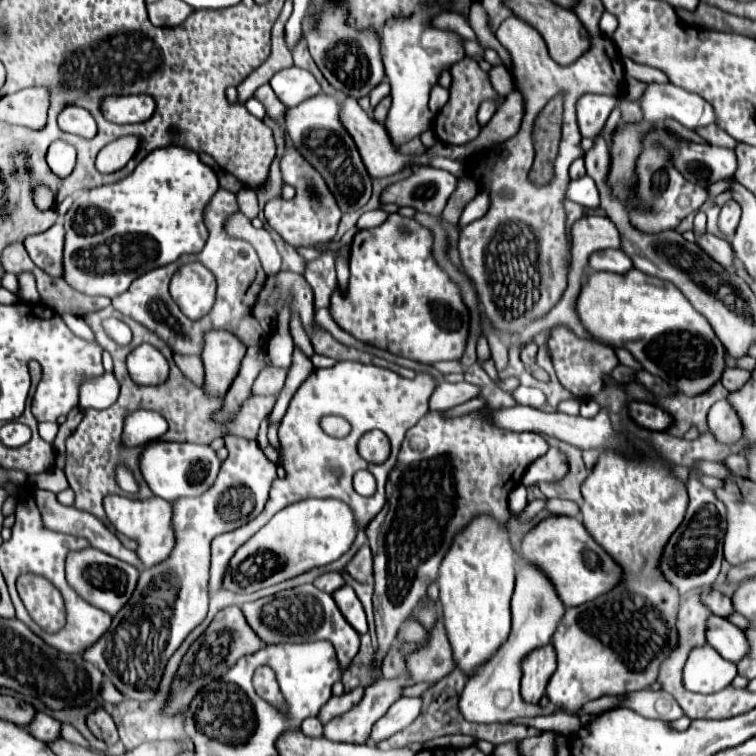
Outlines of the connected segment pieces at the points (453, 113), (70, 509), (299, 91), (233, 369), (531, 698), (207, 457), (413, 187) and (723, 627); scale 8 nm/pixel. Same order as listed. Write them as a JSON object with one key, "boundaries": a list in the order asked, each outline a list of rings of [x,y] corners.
{"boundaries":[[[[466,56],[462,58],[458,64],[454,64],[450,68],[450,74],[452,74],[452,86],[450,86],[450,100],[446,102],[446,106],[438,112],[436,116],[436,124],[434,124],[434,134],[438,136],[438,140],[446,142],[446,144],[468,144],[472,140],[478,138],[478,132],[480,132],[480,124],[476,120],[476,112],[478,112],[478,106],[492,98],[492,100],[498,100],[500,102],[500,96],[498,92],[492,88],[490,84],[490,78],[488,78],[488,72],[484,72],[480,68],[480,64]]],[[[36,490],[34,492],[34,498],[36,498],[36,504],[38,504],[38,510],[42,514],[42,522],[44,522],[44,528],[48,530],[56,530],[56,532],[64,532],[64,534],[74,534],[74,536],[82,536],[86,540],[90,540],[90,544],[110,556],[116,556],[118,560],[124,560],[132,566],[136,566],[138,570],[144,570],[142,562],[138,560],[138,554],[124,548],[124,544],[118,540],[118,536],[114,532],[110,532],[102,520],[98,520],[96,516],[92,516],[90,512],[84,512],[84,510],[78,510],[76,506],[62,506],[58,500],[56,500],[56,494],[54,492],[48,492],[48,490]]],[[[292,66],[286,70],[280,70],[272,80],[270,80],[272,90],[276,92],[276,96],[288,106],[294,108],[298,106],[302,100],[316,96],[322,88],[318,84],[318,80],[304,68]]],[[[228,330],[204,332],[202,362],[206,368],[206,388],[212,394],[224,394],[234,380],[246,346]]],[[[542,646],[536,652],[530,652],[522,662],[522,698],[524,702],[538,704],[544,696],[546,684],[556,670],[554,648]]],[[[152,442],[140,458],[140,470],[144,480],[156,496],[168,502],[176,502],[178,498],[186,496],[202,496],[214,484],[220,472],[220,464],[222,460],[212,446],[194,442]]],[[[412,168],[412,176],[388,186],[382,192],[382,202],[394,202],[398,206],[412,206],[418,212],[438,216],[452,192],[458,186],[458,178],[440,168]]],[[[710,616],[708,620],[708,630],[706,630],[706,638],[708,644],[726,660],[738,664],[738,660],[742,660],[748,654],[748,640],[744,636],[744,632],[734,626],[730,620],[726,618],[718,618],[718,616]]]]}

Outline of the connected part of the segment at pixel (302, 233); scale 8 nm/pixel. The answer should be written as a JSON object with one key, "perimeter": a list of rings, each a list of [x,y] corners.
{"perimeter":[[[286,140],[286,152],[280,160],[280,170],[284,184],[292,184],[296,188],[296,196],[292,200],[272,198],[266,202],[264,216],[270,228],[274,228],[293,247],[304,243],[313,247],[319,243],[332,241],[338,230],[338,222],[342,218],[338,202],[330,188],[326,188],[322,174],[310,162],[306,162],[306,158],[290,144],[290,140]]]}

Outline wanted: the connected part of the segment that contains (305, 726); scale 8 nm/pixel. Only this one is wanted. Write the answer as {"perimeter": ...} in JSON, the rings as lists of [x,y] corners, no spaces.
{"perimeter":[[[306,718],[306,720],[302,722],[302,732],[304,732],[306,736],[312,736],[312,738],[322,736],[322,724],[320,724],[320,720],[318,720],[318,718]]]}

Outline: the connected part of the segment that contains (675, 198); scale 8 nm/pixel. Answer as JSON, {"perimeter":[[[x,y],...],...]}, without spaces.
{"perimeter":[[[650,144],[644,148],[644,152],[638,158],[638,196],[640,200],[650,206],[650,212],[630,212],[630,224],[642,232],[662,232],[662,230],[674,230],[680,220],[692,212],[698,212],[698,208],[708,200],[706,188],[698,184],[690,184],[670,162],[670,150],[662,144]]]}

